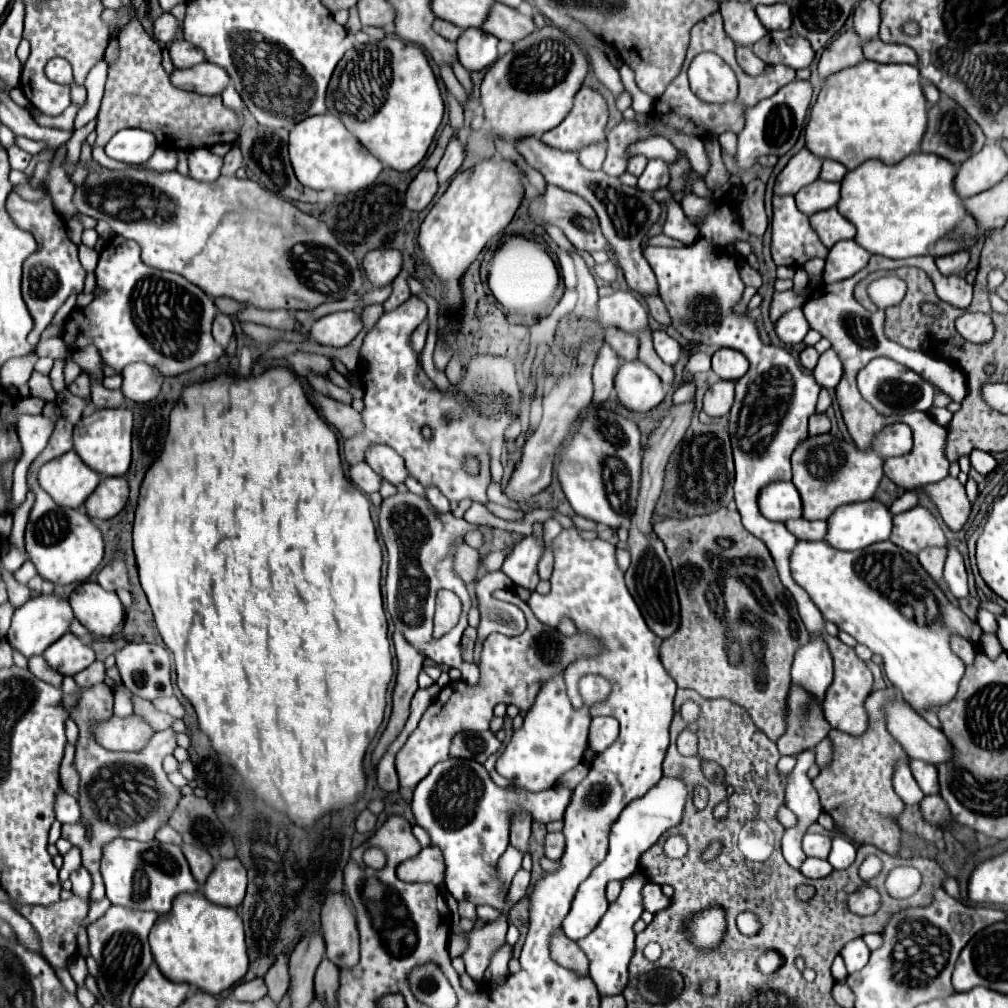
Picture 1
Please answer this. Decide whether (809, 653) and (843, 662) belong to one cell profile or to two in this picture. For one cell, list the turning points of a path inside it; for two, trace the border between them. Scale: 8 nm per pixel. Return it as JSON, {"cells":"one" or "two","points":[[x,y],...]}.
{"cells":"two","points":[[821,701],[823,701],[826,690],[828,690],[833,680],[833,660],[830,649],[828,648],[828,643],[825,639],[826,634]]}

